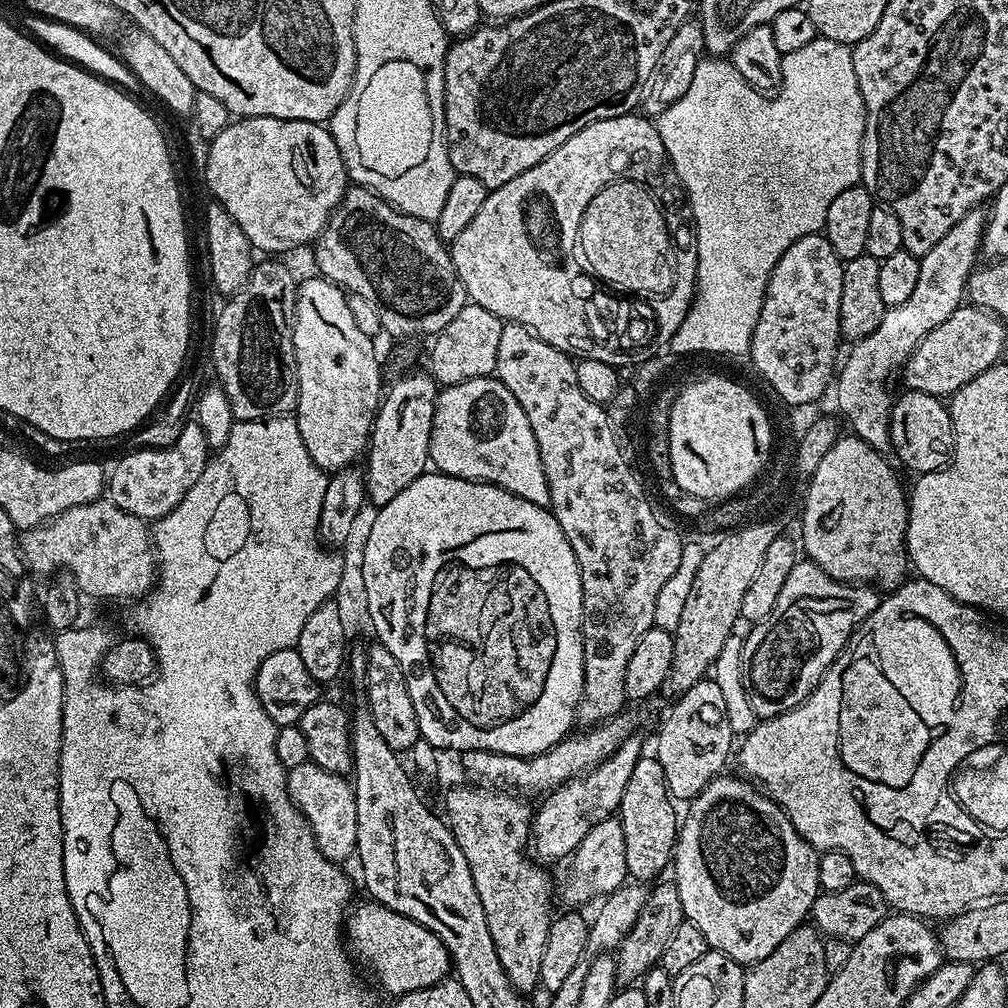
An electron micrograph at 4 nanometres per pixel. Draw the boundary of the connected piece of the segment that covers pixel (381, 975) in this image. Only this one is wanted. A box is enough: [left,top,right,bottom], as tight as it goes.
[342,898,450,997]

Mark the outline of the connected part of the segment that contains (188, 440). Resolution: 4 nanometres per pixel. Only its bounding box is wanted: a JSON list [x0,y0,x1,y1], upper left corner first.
[106,422,210,522]

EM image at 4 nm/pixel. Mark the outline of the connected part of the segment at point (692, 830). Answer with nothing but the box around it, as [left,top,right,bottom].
[670,774,822,966]

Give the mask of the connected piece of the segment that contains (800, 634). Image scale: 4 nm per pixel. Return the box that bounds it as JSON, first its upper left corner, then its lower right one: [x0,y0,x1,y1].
[746,558,881,717]

